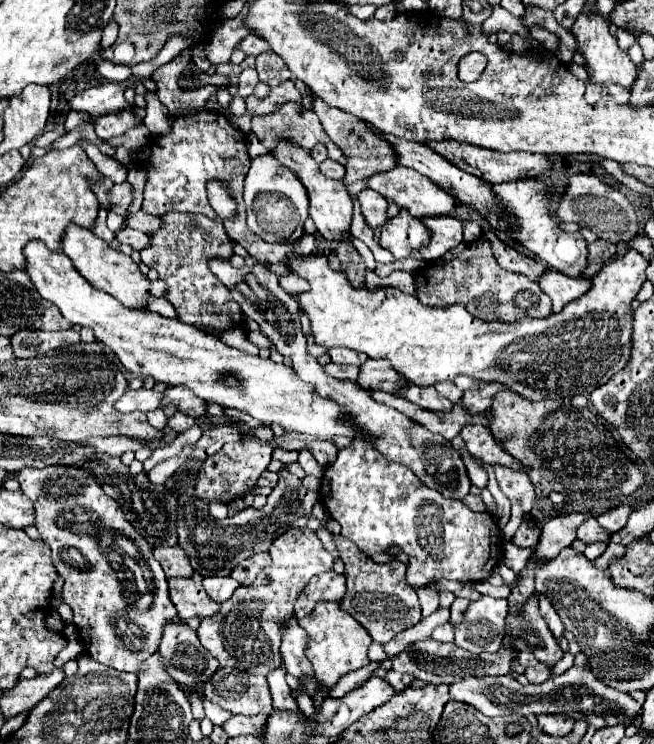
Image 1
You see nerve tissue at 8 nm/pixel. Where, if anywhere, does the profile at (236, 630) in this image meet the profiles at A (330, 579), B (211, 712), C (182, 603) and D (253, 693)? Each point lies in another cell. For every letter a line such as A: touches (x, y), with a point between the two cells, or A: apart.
A: touches (305, 586)
B: apart
C: touches (213, 614)
D: touches (243, 670)

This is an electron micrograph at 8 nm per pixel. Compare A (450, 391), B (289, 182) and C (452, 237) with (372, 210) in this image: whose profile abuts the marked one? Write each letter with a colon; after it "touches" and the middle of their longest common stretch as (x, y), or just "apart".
A: apart
B: apart
C: apart

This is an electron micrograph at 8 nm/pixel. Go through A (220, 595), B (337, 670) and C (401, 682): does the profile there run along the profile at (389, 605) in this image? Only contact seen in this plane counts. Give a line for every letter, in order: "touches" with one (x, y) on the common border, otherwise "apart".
A: apart
B: touches (356, 620)
C: apart

